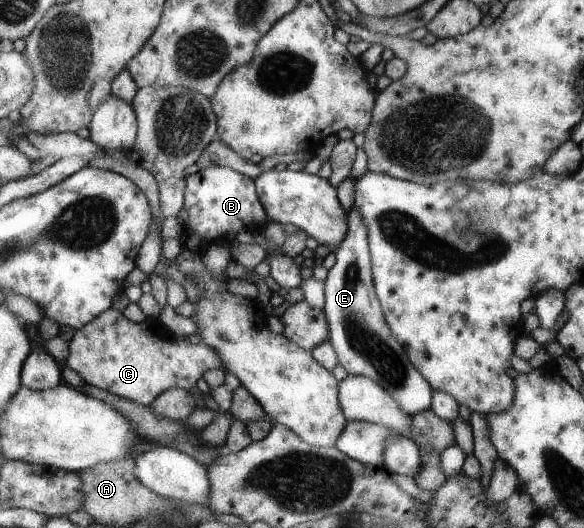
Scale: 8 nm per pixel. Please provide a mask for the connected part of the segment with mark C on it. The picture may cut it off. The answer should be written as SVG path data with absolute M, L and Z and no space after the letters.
M107 309L84 327L75 330L67 345L69 353L65 366L74 370L85 382L84 384L145 407L169 388L190 390L202 374L214 368L223 370L223 365L213 348L200 343L188 344L184 342L183 337L172 336L157 317L144 317L142 322L134 324L123 313L114 309Z

